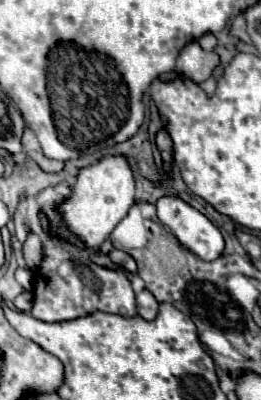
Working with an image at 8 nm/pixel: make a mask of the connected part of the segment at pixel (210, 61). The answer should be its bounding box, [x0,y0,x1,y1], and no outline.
[177,41,219,83]

